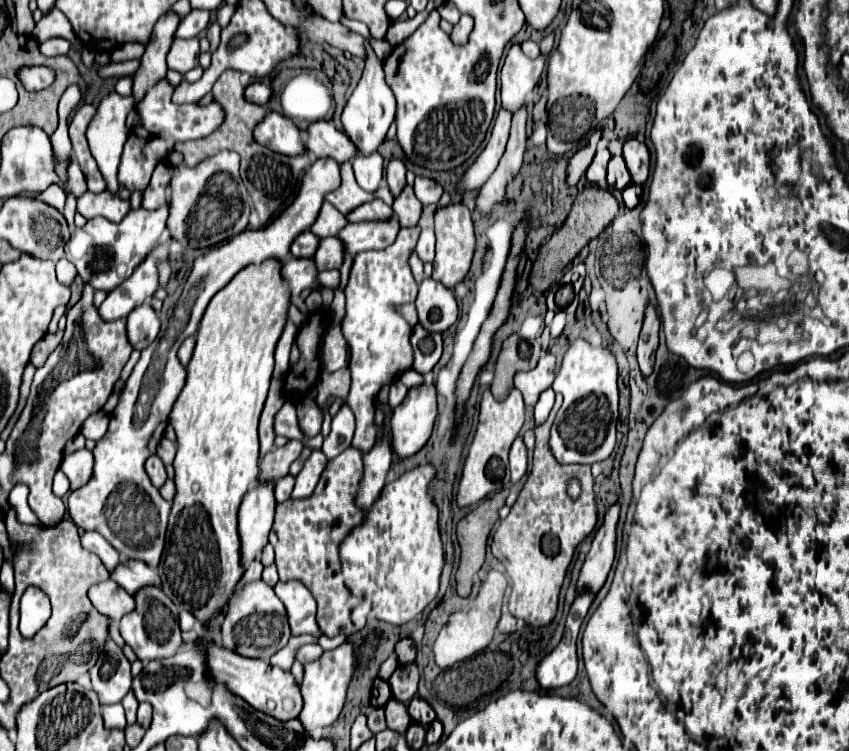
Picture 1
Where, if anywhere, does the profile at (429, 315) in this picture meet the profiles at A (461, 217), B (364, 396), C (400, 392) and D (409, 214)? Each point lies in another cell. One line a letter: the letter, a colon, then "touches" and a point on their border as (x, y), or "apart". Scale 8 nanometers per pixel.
A: touches (441, 282)
B: touches (417, 293)
C: apart
D: apart

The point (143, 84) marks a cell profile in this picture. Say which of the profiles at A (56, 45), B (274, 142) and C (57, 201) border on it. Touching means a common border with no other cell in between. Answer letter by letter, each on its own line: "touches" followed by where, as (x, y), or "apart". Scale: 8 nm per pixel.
A: apart
B: apart
C: apart

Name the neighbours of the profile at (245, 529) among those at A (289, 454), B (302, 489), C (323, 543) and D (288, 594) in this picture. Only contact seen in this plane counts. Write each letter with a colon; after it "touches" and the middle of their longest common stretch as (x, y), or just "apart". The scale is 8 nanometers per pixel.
A: touches (264, 483)
B: apart
C: touches (272, 523)
D: apart

